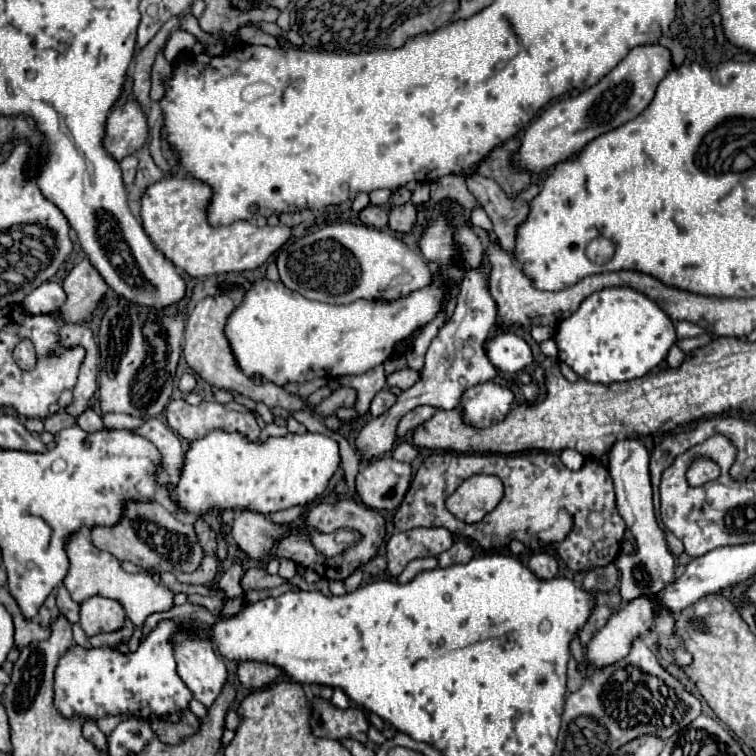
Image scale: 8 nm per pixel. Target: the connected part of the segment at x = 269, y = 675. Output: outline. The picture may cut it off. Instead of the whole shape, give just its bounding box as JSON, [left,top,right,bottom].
[238,660,280,688]

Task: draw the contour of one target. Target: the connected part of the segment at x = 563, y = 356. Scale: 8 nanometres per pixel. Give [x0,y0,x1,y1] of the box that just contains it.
[554,286,676,384]

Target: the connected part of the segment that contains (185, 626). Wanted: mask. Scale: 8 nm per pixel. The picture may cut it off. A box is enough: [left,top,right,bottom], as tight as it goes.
[172,620,228,706]

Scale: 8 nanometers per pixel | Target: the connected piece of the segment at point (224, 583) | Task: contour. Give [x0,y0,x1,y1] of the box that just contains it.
[218,564,244,598]

